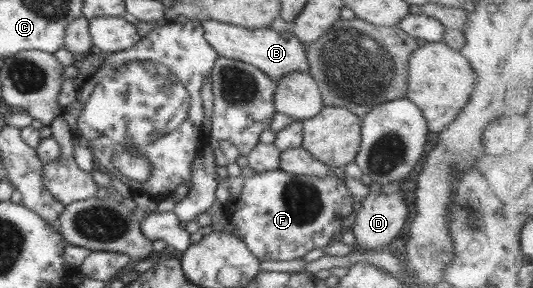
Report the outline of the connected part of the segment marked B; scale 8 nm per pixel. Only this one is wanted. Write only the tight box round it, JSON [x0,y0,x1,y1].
[201,20,309,82]

